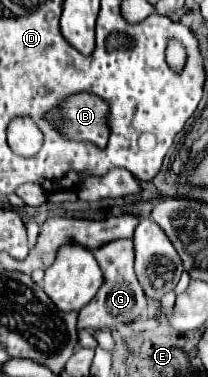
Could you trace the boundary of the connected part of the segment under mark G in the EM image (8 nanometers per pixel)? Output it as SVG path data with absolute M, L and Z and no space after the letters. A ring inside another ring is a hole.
M132 239L112 241L94 251L94 257L104 273L104 283L98 289L96 297L78 313L78 327L84 329L112 329L120 323L136 319L146 309L146 295L140 289L134 273L134 245Z

